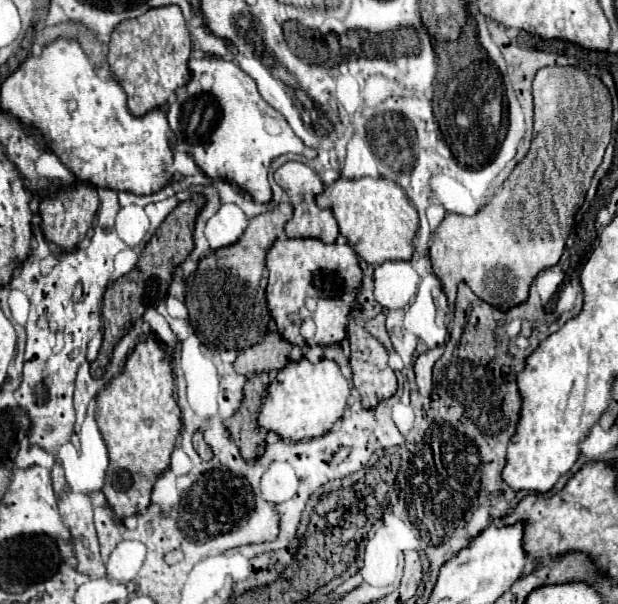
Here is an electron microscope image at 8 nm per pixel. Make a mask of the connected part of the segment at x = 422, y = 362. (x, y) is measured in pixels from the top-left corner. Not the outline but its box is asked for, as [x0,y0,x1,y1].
[414,346,444,398]

